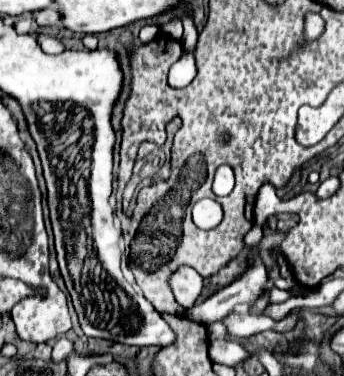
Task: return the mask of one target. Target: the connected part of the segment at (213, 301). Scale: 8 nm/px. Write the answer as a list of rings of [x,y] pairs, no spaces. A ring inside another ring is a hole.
[[[252,257],[250,267],[244,275],[240,275],[234,283],[214,293],[206,301],[188,309],[186,319],[208,327],[214,321],[222,321],[224,317],[228,317],[238,305],[246,307],[256,305],[256,301],[266,293],[266,289],[268,289],[268,275],[264,263],[260,257]]]

